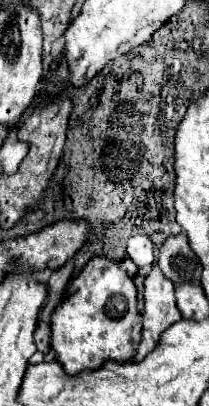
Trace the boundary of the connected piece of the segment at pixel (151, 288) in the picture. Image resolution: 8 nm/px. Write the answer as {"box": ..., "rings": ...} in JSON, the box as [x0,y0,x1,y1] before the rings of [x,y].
{"box":[133,262,181,360],"rings":[[[157,262],[153,264],[153,270],[145,278],[145,312],[143,312],[143,340],[137,348],[137,354],[133,360],[143,360],[151,350],[155,350],[155,344],[159,344],[161,334],[173,326],[177,320],[181,320],[181,312],[175,304],[175,288],[173,282],[159,272]]]}

